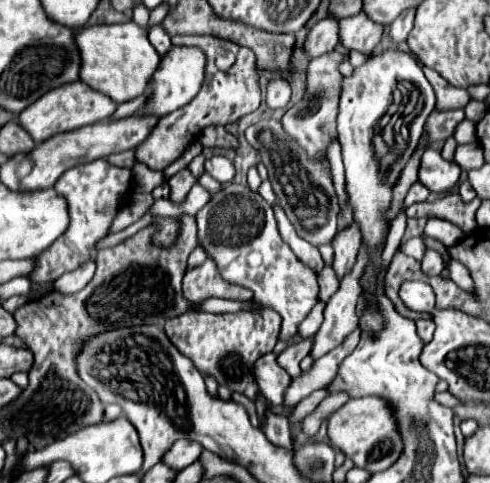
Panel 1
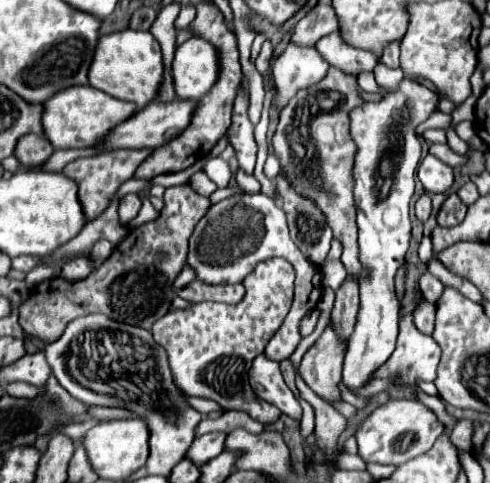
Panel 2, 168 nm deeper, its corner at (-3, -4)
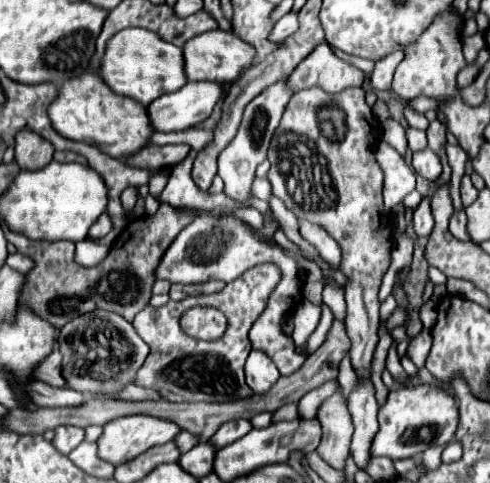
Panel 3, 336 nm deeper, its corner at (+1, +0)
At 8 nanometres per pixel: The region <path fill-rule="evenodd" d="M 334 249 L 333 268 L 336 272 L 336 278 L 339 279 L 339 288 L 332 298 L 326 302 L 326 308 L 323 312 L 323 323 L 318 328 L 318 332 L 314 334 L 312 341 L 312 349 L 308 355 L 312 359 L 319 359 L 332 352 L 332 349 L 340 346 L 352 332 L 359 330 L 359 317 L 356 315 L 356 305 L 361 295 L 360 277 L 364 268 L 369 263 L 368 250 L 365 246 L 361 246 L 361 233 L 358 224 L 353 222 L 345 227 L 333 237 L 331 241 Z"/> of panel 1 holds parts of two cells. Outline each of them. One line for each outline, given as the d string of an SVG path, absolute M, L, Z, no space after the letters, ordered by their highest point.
M353 222L333 237L331 241L334 249L333 268L336 278L341 280L356 263L361 248L361 233L358 224Z
M361 246L353 268L347 275L339 280L339 288L337 288L336 293L332 295L332 298L326 302L326 308L323 312L323 323L320 328L318 328L318 332L314 334L312 349L310 349L310 352L308 353L312 359L319 359L320 357L323 357L323 355L326 355L326 353L332 352L332 349L340 346L352 332L359 330L359 317L356 315L356 305L358 303L358 298L361 295L359 280L368 263L368 250L365 246Z

